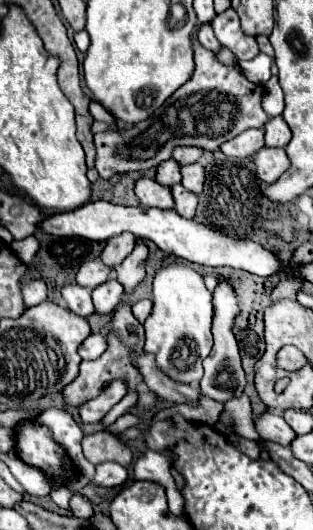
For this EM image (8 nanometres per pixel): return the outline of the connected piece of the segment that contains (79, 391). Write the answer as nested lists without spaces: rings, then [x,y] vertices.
[[[124,304],[118,306],[118,310],[116,310],[116,314],[114,314],[114,318],[110,322],[110,326],[112,326],[112,330],[108,334],[108,350],[98,360],[82,362],[80,364],[78,378],[64,388],[66,404],[70,404],[70,406],[82,406],[82,402],[98,396],[104,390],[104,386],[108,386],[112,382],[112,378],[126,378],[130,390],[136,390],[142,384],[142,376],[130,364],[130,350],[142,350],[142,346],[144,346],[144,326],[132,316],[130,306],[124,306]]]

